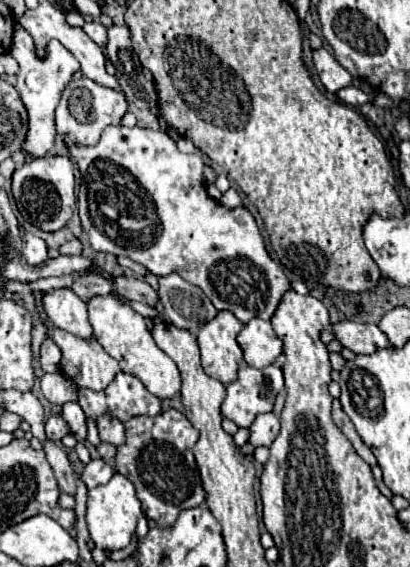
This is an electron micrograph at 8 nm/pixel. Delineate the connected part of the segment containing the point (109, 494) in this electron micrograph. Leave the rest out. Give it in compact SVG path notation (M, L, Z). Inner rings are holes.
M115 473L109 483L99 485L89 491L87 527L89 527L95 547L99 547L103 551L117 551L117 549L127 547L131 543L139 517L141 517L141 503L135 497L135 487L127 477Z

